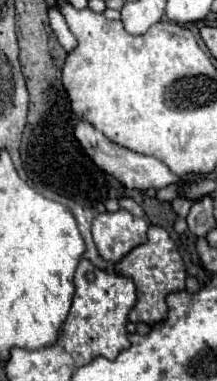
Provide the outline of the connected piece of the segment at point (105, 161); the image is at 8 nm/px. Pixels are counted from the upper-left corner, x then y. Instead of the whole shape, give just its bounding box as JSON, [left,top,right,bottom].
[73,117,179,189]

